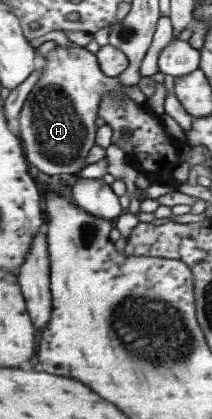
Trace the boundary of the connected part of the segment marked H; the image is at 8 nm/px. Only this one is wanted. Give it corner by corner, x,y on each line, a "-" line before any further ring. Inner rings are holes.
55,46
45,56
41,80
24,104
20,123
20,136
30,163
47,175
78,173
87,166
89,153
96,145
98,117
106,93
114,90
126,92
136,104
144,104
145,97
137,87
122,85
120,80
108,77
102,71
97,54
84,46
62,48

